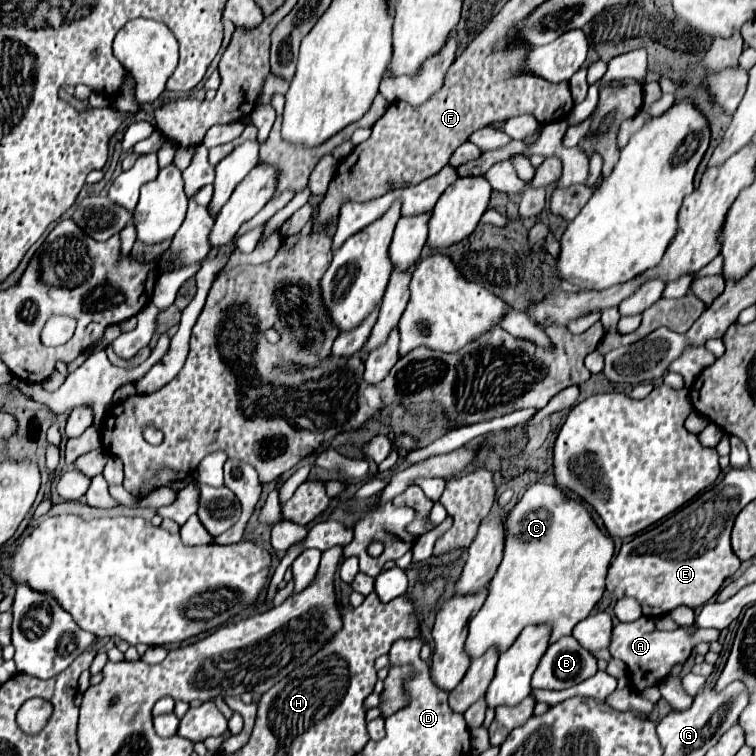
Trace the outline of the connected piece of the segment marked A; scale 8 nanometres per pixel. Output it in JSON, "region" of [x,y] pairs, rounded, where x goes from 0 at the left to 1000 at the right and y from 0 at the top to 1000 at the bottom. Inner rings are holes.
{"region":[[[851,815],[851,817],[840,820],[840,823],[832,823],[832,825],[816,823],[811,828],[806,862],[808,862],[808,870],[819,870],[821,876],[827,876],[829,889],[832,889],[829,894],[832,894],[832,899],[837,905],[835,910],[840,915],[851,915],[853,910],[872,907],[885,894],[885,889],[890,886],[890,881],[909,876],[909,870],[914,868],[917,854],[933,848],[948,848],[951,840],[952,835],[943,831],[925,831],[919,839],[911,839],[903,831],[896,831],[890,836],[874,836],[874,833],[866,831],[866,820],[864,817]],[[866,876],[869,876],[869,881],[864,881]],[[885,876],[888,876],[888,881],[885,881]]]}

